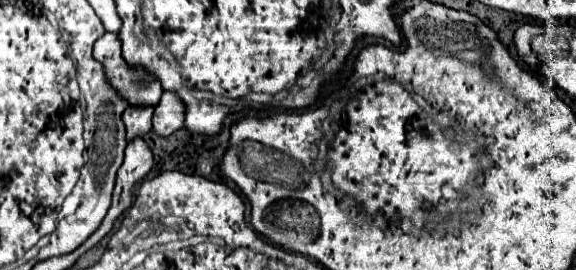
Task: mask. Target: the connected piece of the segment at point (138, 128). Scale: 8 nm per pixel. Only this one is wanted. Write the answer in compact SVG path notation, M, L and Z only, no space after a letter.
M130 106L124 110L124 124L128 132L128 140L136 136L144 136L152 128L154 106Z

